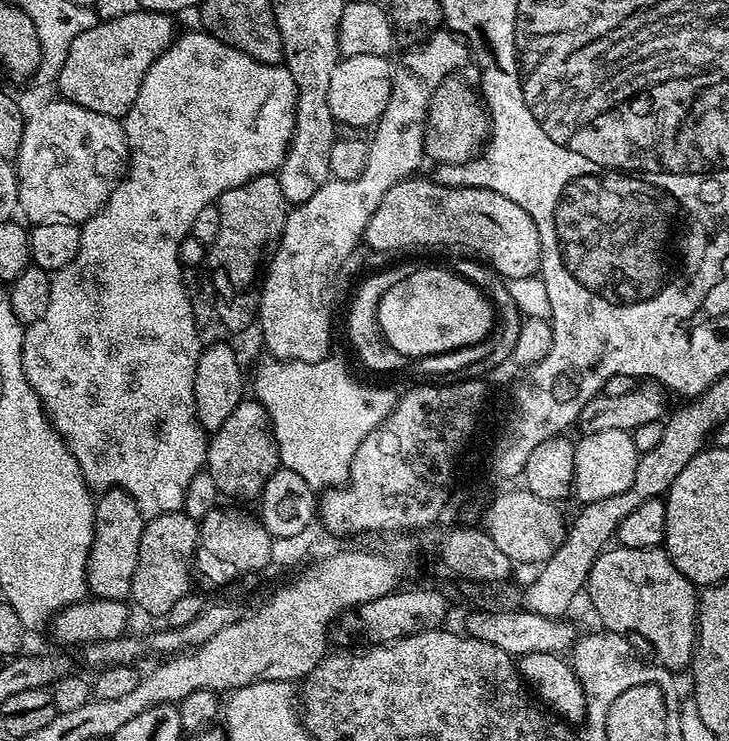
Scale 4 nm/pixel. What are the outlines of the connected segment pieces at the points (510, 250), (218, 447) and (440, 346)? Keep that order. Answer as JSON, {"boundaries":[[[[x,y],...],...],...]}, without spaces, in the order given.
{"boundaries":[[[[409,178],[400,180],[394,186],[390,186],[390,190],[386,190],[384,199],[386,201],[386,212],[388,208],[388,240],[376,240],[372,244],[372,248],[376,252],[396,252],[399,248],[428,248],[431,244],[457,244],[460,248],[469,248],[472,252],[477,252],[490,267],[496,272],[504,275],[505,281],[514,278],[526,278],[527,276],[535,276],[540,271],[540,255],[542,254],[542,242],[538,238],[538,226],[534,226],[534,218],[530,218],[530,214],[526,214],[526,210],[522,210],[522,206],[518,206],[518,202],[510,202],[510,198],[502,198],[502,194],[498,194],[489,188],[451,188],[445,184],[438,184],[431,179],[416,180],[420,178]]],[[[254,398],[241,399],[239,404],[232,405],[230,418],[222,422],[217,432],[211,433],[208,440],[208,454],[206,457],[206,473],[212,479],[212,484],[224,496],[229,496],[232,502],[254,501],[264,492],[267,479],[281,467],[280,455],[276,449],[276,436],[272,432],[272,423],[266,410]]],[[[417,267],[416,272],[386,291],[388,332],[383,339],[407,358],[440,355],[481,343],[493,331],[492,308],[468,280],[444,268]]]]}

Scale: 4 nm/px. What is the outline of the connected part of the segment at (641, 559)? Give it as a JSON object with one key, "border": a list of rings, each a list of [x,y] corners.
{"border":[[[609,547],[594,562],[586,591],[597,611],[596,620],[607,631],[641,636],[656,651],[655,659],[673,674],[691,665],[696,652],[698,588],[674,566],[663,547]]]}

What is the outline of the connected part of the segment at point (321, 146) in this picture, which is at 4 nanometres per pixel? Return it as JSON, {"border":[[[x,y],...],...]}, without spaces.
{"border":[[[312,104],[308,110],[296,112],[292,140],[278,169],[278,183],[289,205],[295,206],[306,202],[306,198],[314,198],[314,194],[318,194],[318,190],[333,179],[330,150],[334,150],[334,142],[338,138],[336,131],[338,125],[334,114],[330,114],[330,104]]]}

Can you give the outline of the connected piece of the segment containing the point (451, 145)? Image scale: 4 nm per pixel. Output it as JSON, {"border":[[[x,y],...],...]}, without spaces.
{"border":[[[460,78],[442,81],[428,103],[428,120],[424,123],[424,151],[437,165],[464,164],[485,147],[490,135],[488,109],[477,89]]]}

